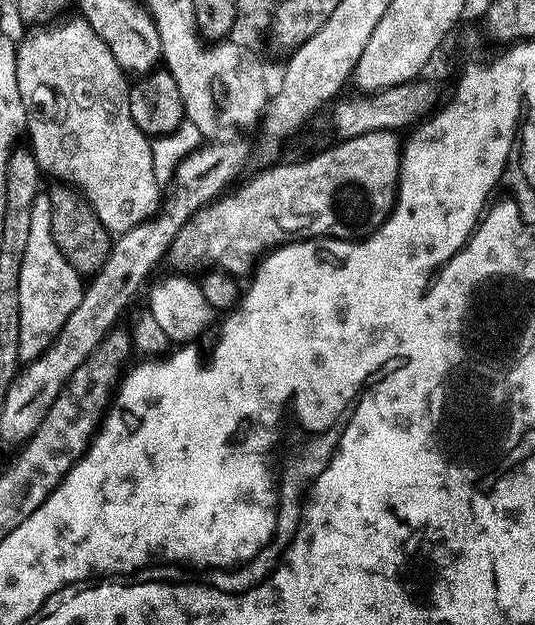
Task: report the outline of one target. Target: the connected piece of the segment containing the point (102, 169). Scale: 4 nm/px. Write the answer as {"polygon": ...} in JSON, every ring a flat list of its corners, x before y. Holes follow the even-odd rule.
{"polygon":[[75,19,69,24,41,27,33,31,36,32,33,36,19,41,16,49,18,89,25,110,32,108,32,126,26,132,36,132,36,143,30,148,40,148,40,152,48,152,48,156,60,156,60,160,52,160,52,168,60,164,68,176,76,176,76,180,80,180,76,188,84,184,79,191,94,214,98,214,102,226,109,233,119,234,156,215,162,203,162,185,154,178,154,162,148,164,152,140,138,130,134,118,130,118,129,77,118,66,114,54,110,54,110,46,94,34,84,19],[84,116,100,116,100,120,84,120]]}

